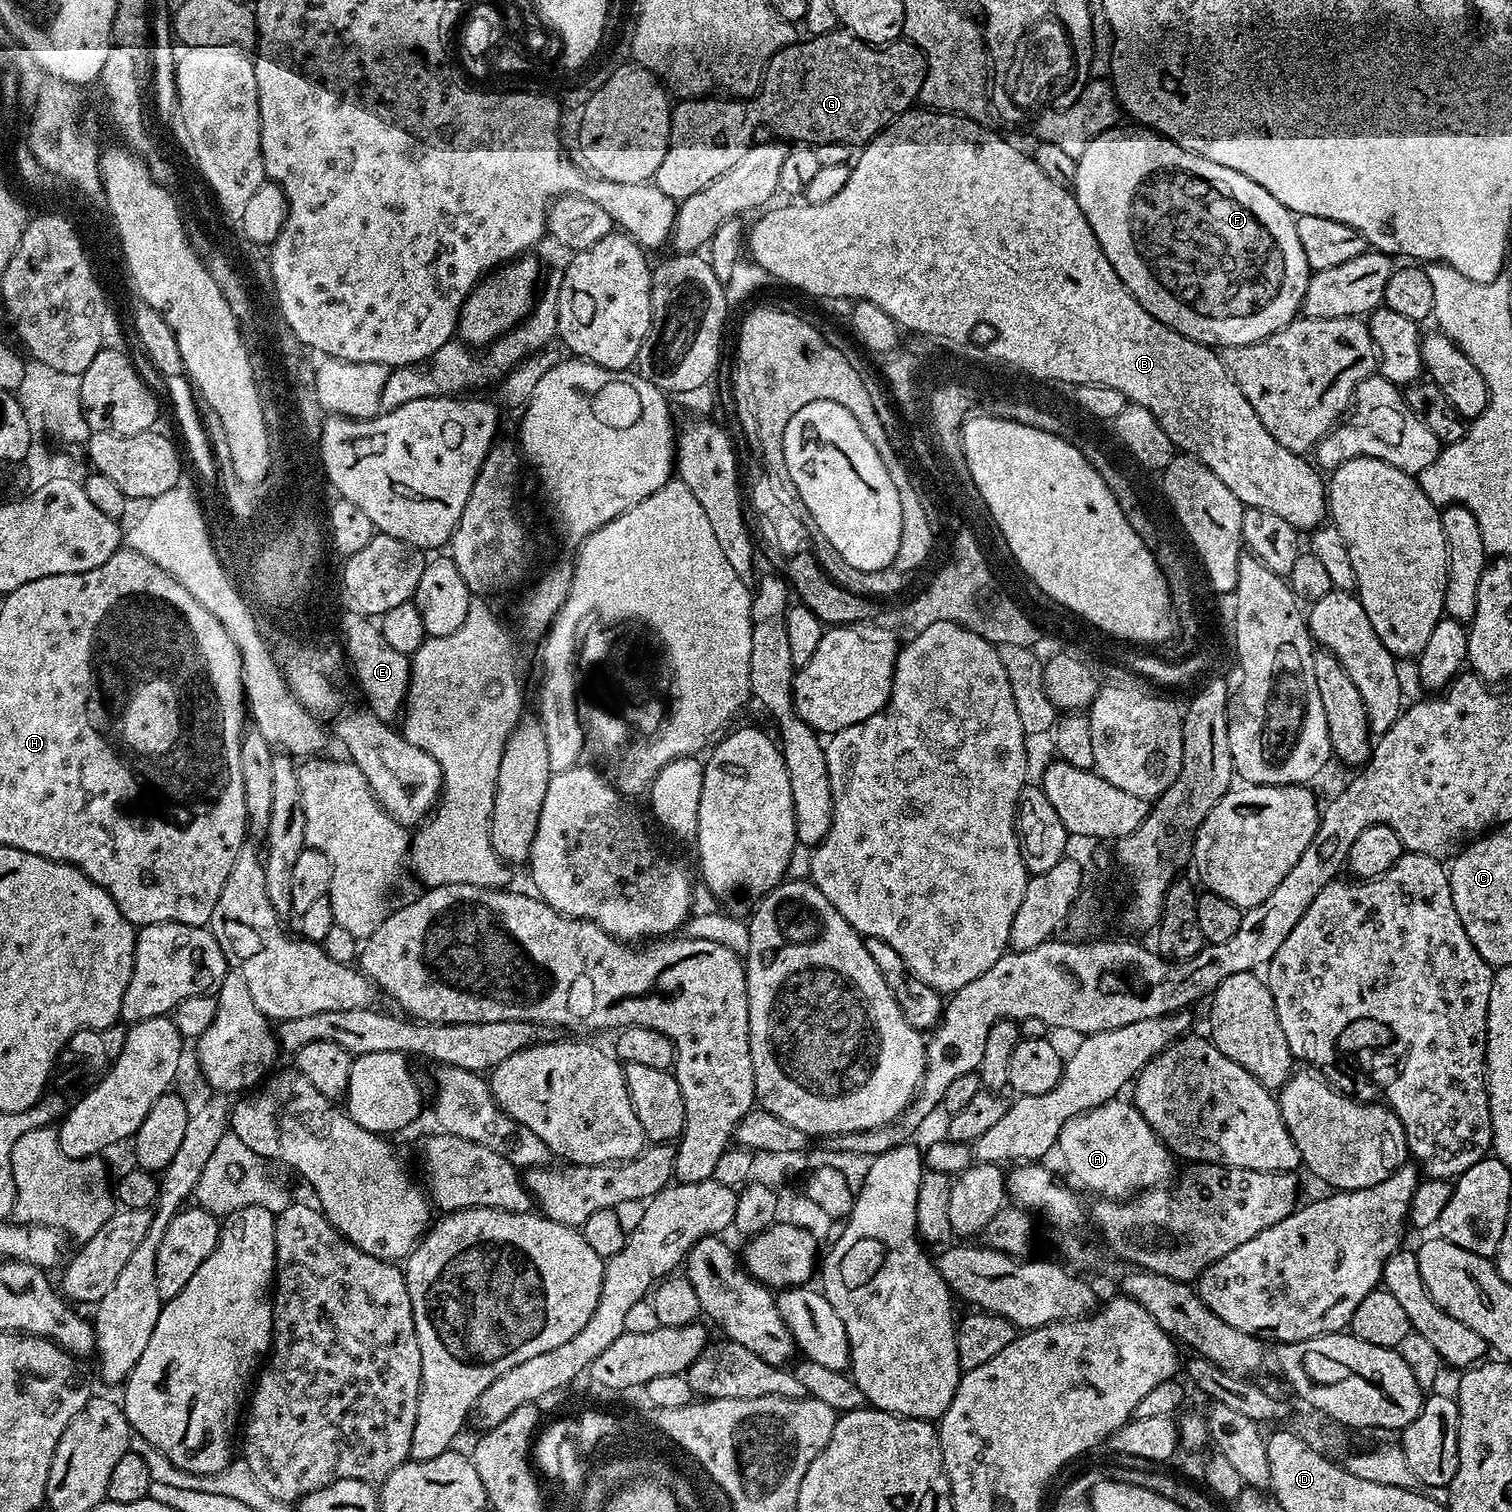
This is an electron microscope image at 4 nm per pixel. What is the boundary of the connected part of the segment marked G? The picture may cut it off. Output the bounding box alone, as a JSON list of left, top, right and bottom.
[654,30,926,202]

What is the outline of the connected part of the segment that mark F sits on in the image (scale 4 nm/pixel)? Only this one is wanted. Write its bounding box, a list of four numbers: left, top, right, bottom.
[1072,126,1310,350]

